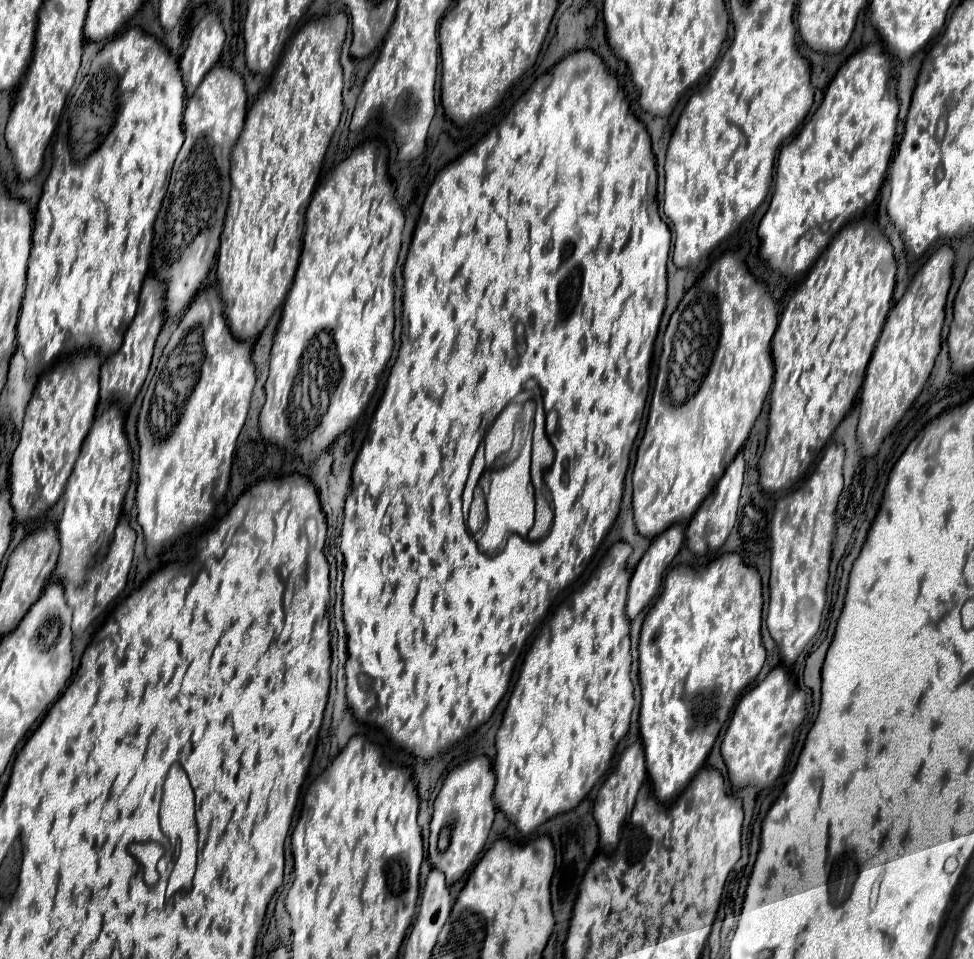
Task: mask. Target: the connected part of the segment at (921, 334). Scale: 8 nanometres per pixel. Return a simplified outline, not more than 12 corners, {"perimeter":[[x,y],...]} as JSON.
{"perimeter":[[936,250],[888,314],[860,392],[876,456],[940,352],[954,252]]}

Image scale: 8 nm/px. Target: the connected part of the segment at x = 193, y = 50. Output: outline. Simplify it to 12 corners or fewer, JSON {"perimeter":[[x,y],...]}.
{"perimeter":[[220,12],[192,30],[180,58],[186,96],[220,60],[226,36]]}

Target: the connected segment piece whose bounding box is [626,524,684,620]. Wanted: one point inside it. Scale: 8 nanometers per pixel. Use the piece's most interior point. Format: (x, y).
(647, 577)

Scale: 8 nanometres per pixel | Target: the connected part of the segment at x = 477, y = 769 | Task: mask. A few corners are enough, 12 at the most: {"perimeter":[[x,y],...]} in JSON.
{"perimeter":[[476,756],[434,800],[428,858],[458,882],[486,844],[494,770]]}

